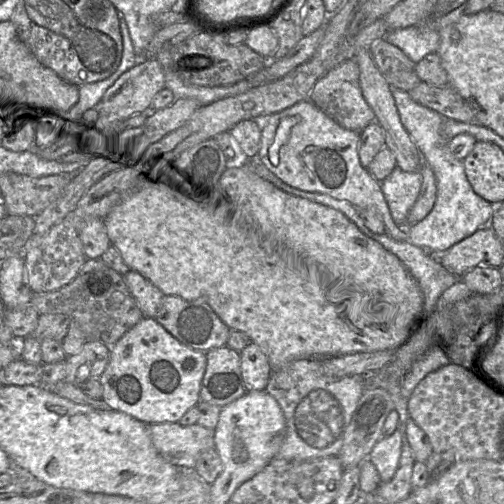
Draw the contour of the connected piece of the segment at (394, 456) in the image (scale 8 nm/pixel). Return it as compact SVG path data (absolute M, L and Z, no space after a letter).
M399 421L397 430L388 437L382 437L368 455L367 459L375 465L379 473L381 484L389 482L397 470L402 450L403 432L404 424L400 425Z

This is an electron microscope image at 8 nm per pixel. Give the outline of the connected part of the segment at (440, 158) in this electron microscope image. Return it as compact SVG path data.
M392 87L392 90L400 121L420 151L423 163L427 164L433 170L437 186L436 201L432 210L420 222L409 227L408 241L415 246L433 251L433 253L444 253L453 245L472 235L480 227L490 225L490 220L494 213L494 205L474 192L466 177L463 160L454 157L448 147L448 141L442 136L442 125L448 118L445 118L433 109L415 102L408 91L403 91L394 87Z

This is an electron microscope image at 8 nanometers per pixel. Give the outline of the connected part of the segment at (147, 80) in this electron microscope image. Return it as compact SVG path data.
M157 60L137 64L104 93L104 114L132 118L149 108L154 96L164 88L165 74Z

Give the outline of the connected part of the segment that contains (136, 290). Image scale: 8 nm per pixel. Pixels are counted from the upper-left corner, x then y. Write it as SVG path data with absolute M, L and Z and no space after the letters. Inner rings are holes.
M130 270L122 276L130 293L142 311L143 318L155 319L166 295L136 271Z

